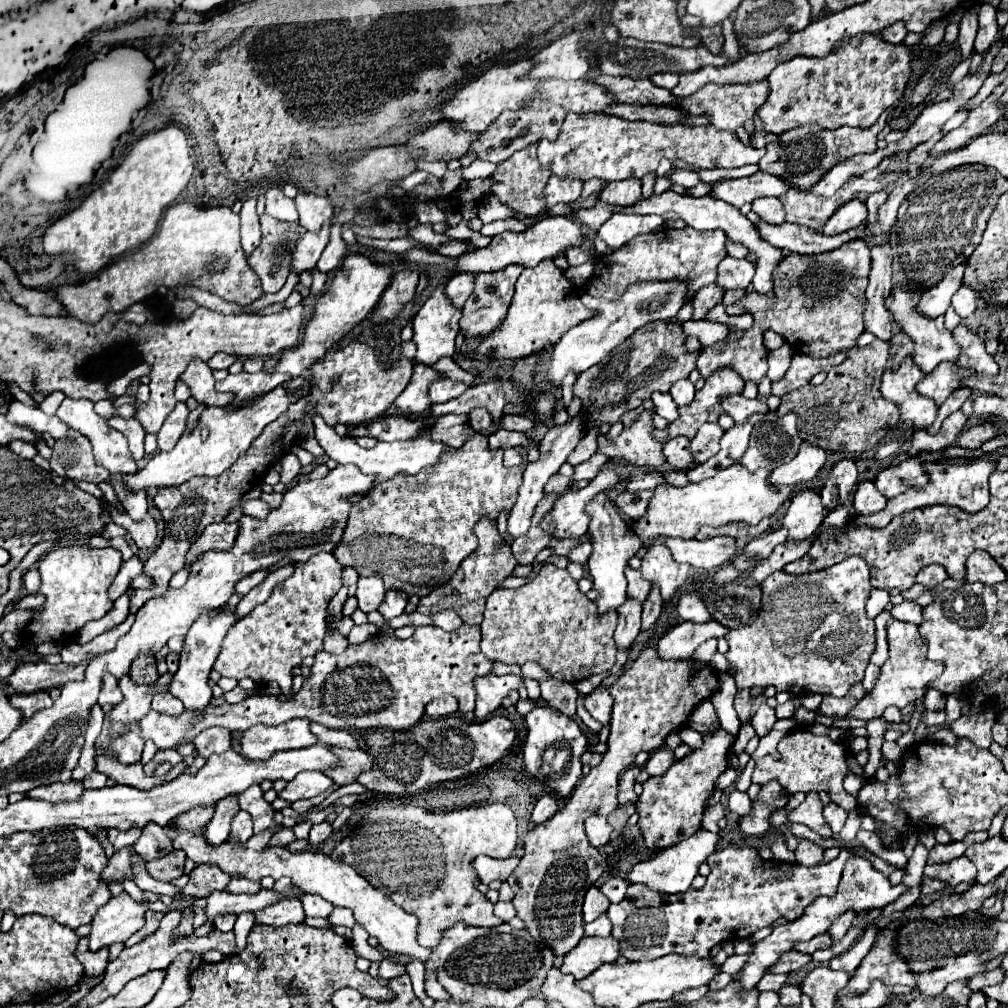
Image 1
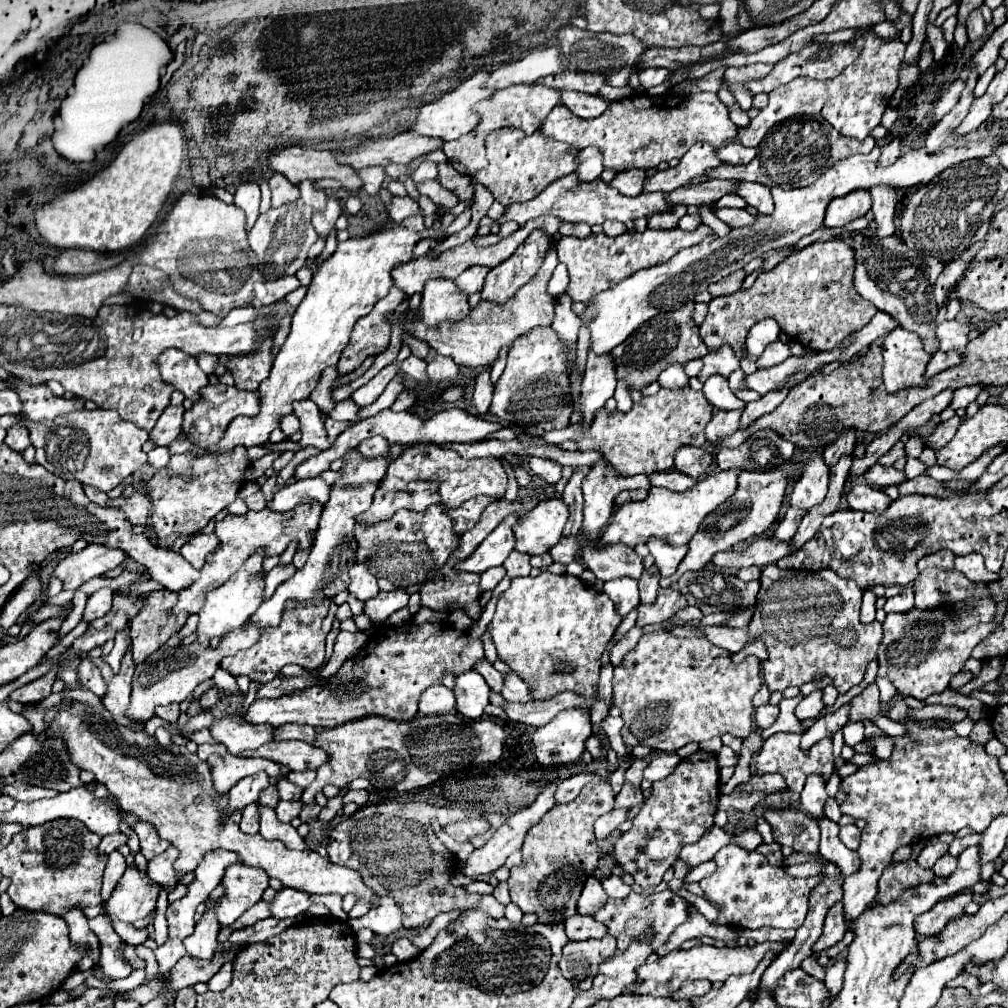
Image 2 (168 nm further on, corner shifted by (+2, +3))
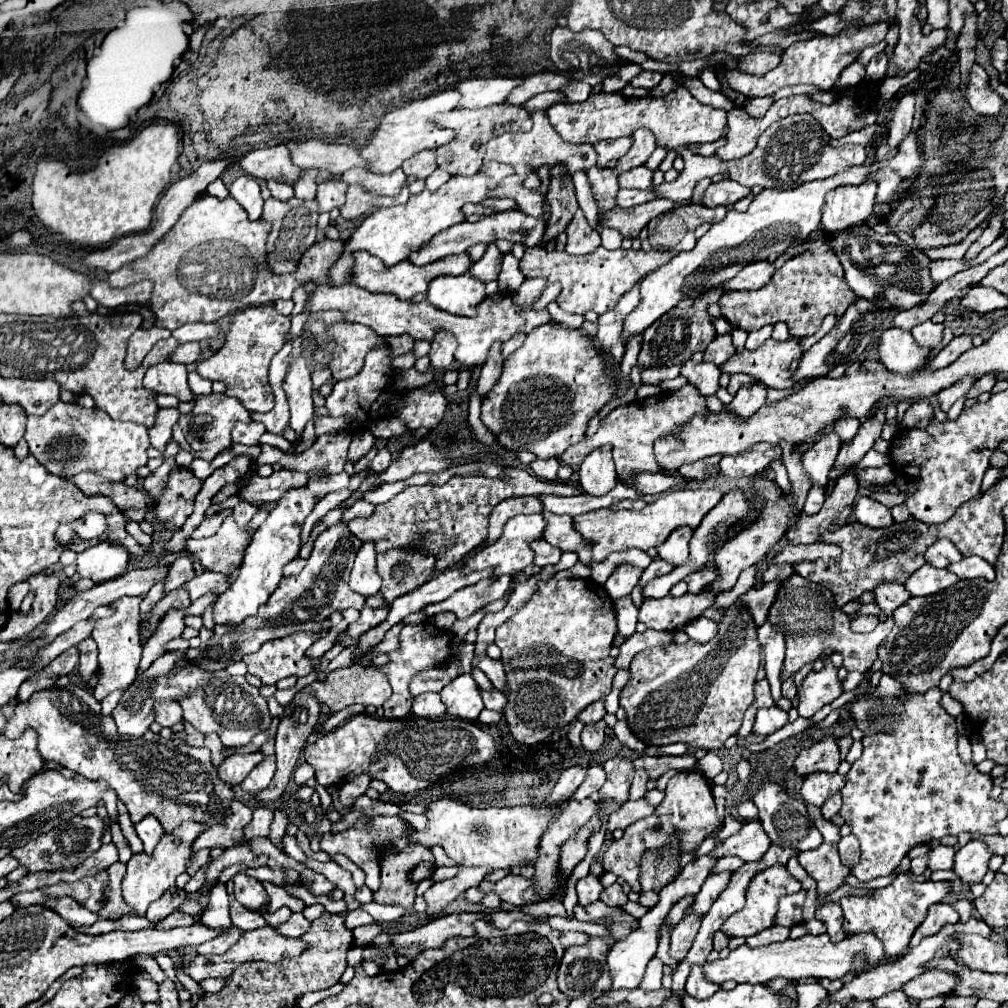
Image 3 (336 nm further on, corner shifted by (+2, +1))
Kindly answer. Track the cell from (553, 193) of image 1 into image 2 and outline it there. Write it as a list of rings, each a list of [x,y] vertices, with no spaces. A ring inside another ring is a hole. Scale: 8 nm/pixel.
[[[586,147],[580,153],[580,165],[576,169],[576,175],[582,181],[594,181],[600,177],[600,173],[604,171],[604,163],[602,163],[602,151],[598,147]]]

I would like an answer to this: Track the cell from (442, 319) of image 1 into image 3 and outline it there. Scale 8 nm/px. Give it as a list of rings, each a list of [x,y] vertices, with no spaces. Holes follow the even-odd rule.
[[[470,273],[452,277],[442,275],[432,279],[428,285],[426,301],[446,313],[462,315],[462,317],[474,317],[476,305],[486,297],[484,283],[474,279]]]

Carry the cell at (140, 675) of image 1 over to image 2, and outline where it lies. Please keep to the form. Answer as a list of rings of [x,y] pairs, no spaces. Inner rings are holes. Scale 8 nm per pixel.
[[[154,591],[142,601],[142,609],[132,619],[132,653],[134,663],[142,663],[148,655],[152,655],[160,645],[164,645],[172,635],[176,635],[186,619],[188,613],[172,613],[172,607],[178,601],[178,593],[168,591]]]

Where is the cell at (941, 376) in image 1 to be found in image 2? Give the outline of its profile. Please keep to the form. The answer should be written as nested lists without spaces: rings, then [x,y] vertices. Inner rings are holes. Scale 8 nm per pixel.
[[[938,351],[938,353],[932,355],[932,361],[928,363],[928,369],[924,373],[924,379],[932,379],[936,373],[940,373],[944,369],[950,369],[950,367],[954,367],[958,363],[960,363],[960,355],[956,351],[950,351],[950,353]]]

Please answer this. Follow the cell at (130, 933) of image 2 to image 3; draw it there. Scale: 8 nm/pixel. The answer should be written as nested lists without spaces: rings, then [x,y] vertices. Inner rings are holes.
[[[134,955],[132,959],[134,959],[136,965],[140,965],[156,983],[162,983],[162,981],[166,979],[166,975],[164,975],[164,971],[160,969],[160,965],[156,963],[156,959],[152,959],[152,957],[148,957],[148,955]]]

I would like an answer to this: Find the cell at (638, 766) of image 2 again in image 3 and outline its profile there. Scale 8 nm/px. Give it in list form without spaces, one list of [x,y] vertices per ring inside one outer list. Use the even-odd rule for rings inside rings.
[[[642,755],[634,761],[636,769],[644,769],[648,773],[648,779],[658,779],[670,769],[682,771],[682,769],[694,769],[696,759],[692,755],[682,755],[682,757],[654,757],[654,755]]]

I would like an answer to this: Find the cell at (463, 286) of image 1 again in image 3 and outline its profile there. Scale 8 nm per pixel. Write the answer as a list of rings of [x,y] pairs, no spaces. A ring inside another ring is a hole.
[[[490,243],[484,257],[470,267],[470,273],[472,273],[472,277],[482,279],[482,283],[490,283],[490,281],[498,279],[500,265],[502,265],[502,253],[498,251],[498,247],[494,243]]]

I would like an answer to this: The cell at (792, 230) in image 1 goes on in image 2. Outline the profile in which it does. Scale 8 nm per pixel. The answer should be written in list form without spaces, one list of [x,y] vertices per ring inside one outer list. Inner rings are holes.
[[[714,207],[712,211],[718,219],[722,219],[730,227],[744,227],[744,225],[750,225],[754,221],[754,217],[750,213],[746,213],[744,209],[732,209],[732,207],[718,209],[718,207]]]

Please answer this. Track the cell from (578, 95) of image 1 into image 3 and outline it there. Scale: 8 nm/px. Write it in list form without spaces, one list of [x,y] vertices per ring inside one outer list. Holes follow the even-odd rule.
[[[498,103],[492,107],[484,107],[484,109],[454,109],[450,113],[438,115],[436,121],[442,127],[450,127],[456,131],[454,141],[436,149],[438,167],[448,171],[450,175],[474,175],[478,171],[478,165],[482,163],[486,143],[490,137],[502,135],[506,131],[530,131],[532,129],[532,113],[524,111],[522,105],[508,105],[508,103]]]

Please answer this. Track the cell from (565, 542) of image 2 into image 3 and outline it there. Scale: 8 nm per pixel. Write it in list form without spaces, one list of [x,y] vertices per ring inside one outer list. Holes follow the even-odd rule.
[[[544,539],[534,541],[530,547],[532,547],[532,551],[534,551],[534,563],[540,565],[540,567],[546,567],[546,565],[550,565],[550,563],[558,563],[558,559],[560,559],[560,555],[562,555],[562,551],[560,551],[558,547],[552,547],[552,545],[550,545],[548,541],[544,541]]]

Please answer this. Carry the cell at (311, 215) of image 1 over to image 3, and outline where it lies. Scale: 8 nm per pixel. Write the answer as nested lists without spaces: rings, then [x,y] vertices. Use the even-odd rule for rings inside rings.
[[[308,169],[300,179],[298,183],[294,185],[294,191],[296,191],[296,197],[298,199],[314,199],[316,197],[316,175],[318,171],[316,169]]]

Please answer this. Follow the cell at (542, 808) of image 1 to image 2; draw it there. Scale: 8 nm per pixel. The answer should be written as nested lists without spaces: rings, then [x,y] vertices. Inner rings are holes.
[[[578,773],[578,775],[572,775],[568,779],[564,779],[560,785],[558,785],[558,791],[556,791],[556,801],[558,803],[570,803],[574,801],[580,791],[596,779],[596,773]]]

